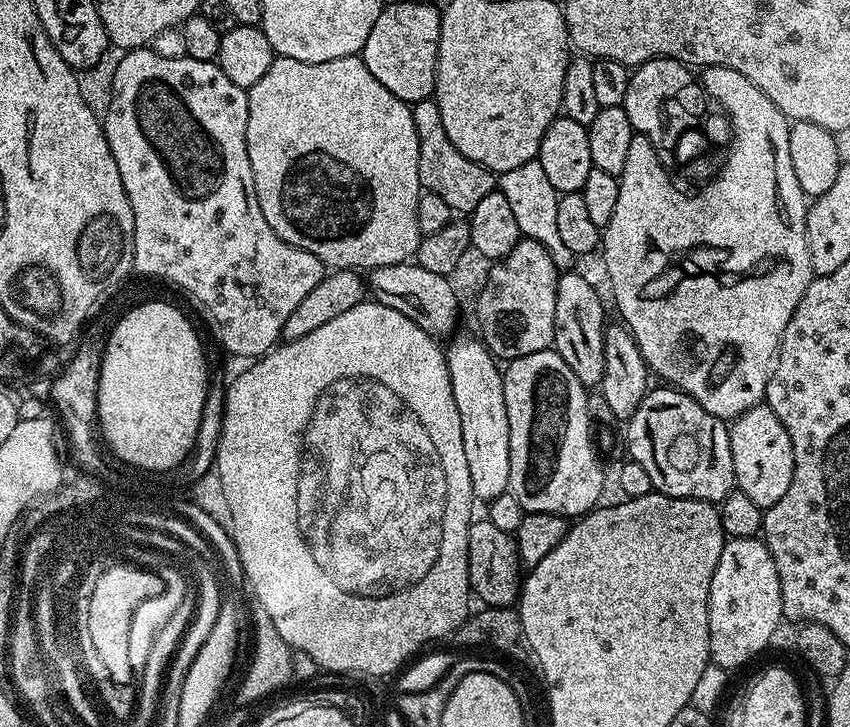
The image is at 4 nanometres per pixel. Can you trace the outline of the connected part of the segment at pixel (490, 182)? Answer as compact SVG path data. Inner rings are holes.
M429 98L419 100L416 104L411 105L412 117L414 118L414 130L418 130L418 174L420 175L420 186L425 192L438 194L438 198L446 201L446 206L452 208L456 214L471 214L474 206L486 198L497 187L497 177L488 168L483 168L478 162L466 158L450 138L446 138L446 126L442 126L442 114L438 110L435 99Z

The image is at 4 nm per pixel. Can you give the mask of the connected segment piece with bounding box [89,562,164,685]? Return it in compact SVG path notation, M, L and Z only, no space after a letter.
M116 562L112 567L105 570L98 582L95 583L94 594L90 599L90 635L91 641L94 642L95 653L98 654L99 660L103 661L106 666L107 673L114 684L131 685L134 680L134 672L132 676L132 643L134 637L130 630L130 622L133 619L135 611L142 602L147 599L154 598L155 595L160 595L163 592L163 575L160 572L147 572L144 568L135 568L132 564L122 564Z

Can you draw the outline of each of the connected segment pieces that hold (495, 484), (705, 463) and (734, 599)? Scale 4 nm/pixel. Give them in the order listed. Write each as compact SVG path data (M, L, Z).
M456 340L447 345L448 373L462 418L462 446L466 446L466 466L470 466L470 486L477 501L487 502L509 491L510 422L506 418L504 374L495 356L484 341Z
M671 386L653 387L634 410L634 414L626 421L628 428L628 456L646 474L650 474L650 482L655 491L674 498L690 498L704 500L707 504L719 505L721 500L736 488L734 474L734 458L730 454L729 425L714 414L702 410L697 400L690 399L685 392Z
M734 536L725 539L718 570L714 570L714 578L710 582L710 598L708 599L708 629L710 630L708 655L711 663L729 670L735 670L743 664L750 663L771 642L776 627L779 626L780 620L784 619L778 566L774 566L774 558L767 544L756 536Z

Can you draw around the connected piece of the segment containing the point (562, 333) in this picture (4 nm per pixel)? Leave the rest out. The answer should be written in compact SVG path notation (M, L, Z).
M564 270L558 278L558 290L554 298L554 351L574 370L574 378L584 384L585 389L595 389L602 382L604 359L604 304L596 293L596 288L577 270Z

